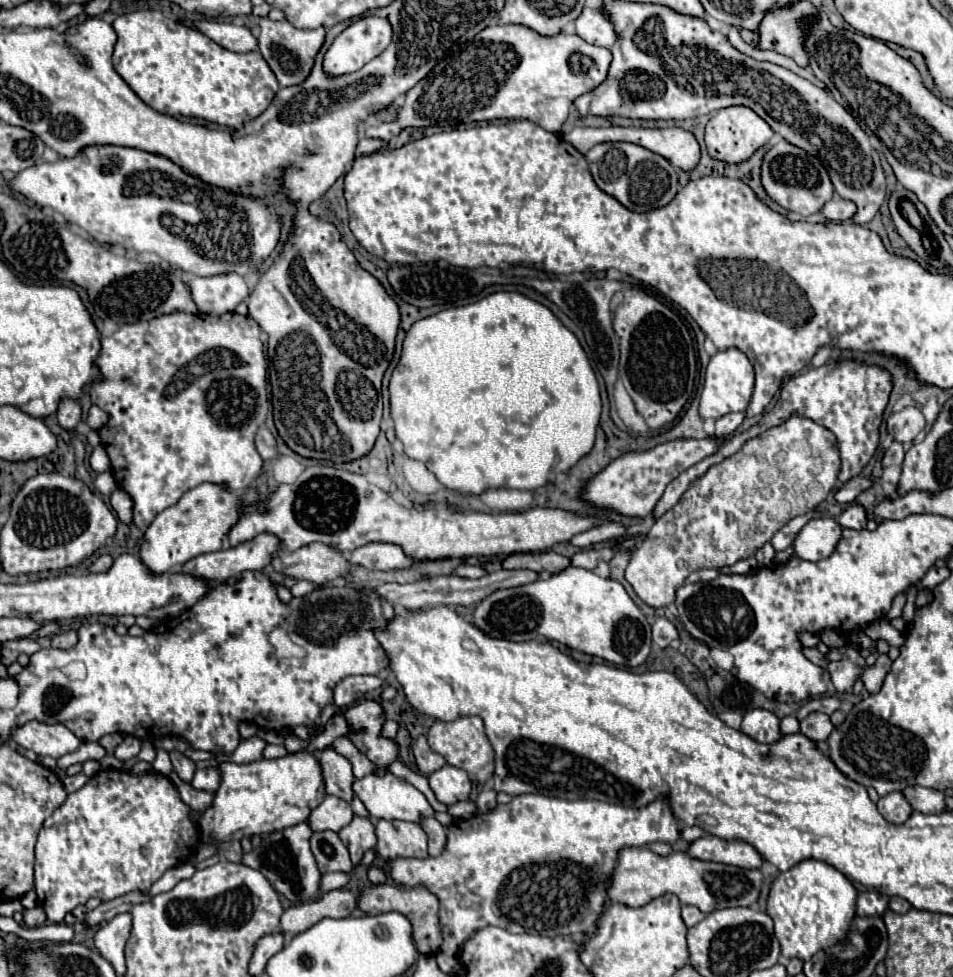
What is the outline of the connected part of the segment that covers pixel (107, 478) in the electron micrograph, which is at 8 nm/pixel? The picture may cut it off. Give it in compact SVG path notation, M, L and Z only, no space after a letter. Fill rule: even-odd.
M107 471L107 473L99 473L97 479L95 479L95 487L97 487L105 497L111 495L113 489L117 487L117 485L115 485L115 477L111 477L111 471Z

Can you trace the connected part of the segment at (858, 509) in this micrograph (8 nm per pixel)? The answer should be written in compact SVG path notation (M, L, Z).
M853 503L841 513L839 523L841 527L849 527L849 529L863 529L867 525L867 509L861 503Z

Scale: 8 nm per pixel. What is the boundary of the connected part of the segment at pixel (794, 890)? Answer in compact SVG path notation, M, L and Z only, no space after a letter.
M805 859L789 871L779 873L771 883L767 897L767 913L775 923L775 937L781 943L785 957L809 961L819 949L827 949L841 941L855 917L857 889L849 879L829 863Z

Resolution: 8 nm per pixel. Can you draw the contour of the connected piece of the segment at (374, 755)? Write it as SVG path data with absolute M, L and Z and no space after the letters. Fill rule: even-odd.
M361 697L343 713L343 717L349 723L347 737L377 767L375 773L389 773L387 767L397 759L399 745L395 739L381 735L387 721L383 705L375 699Z

